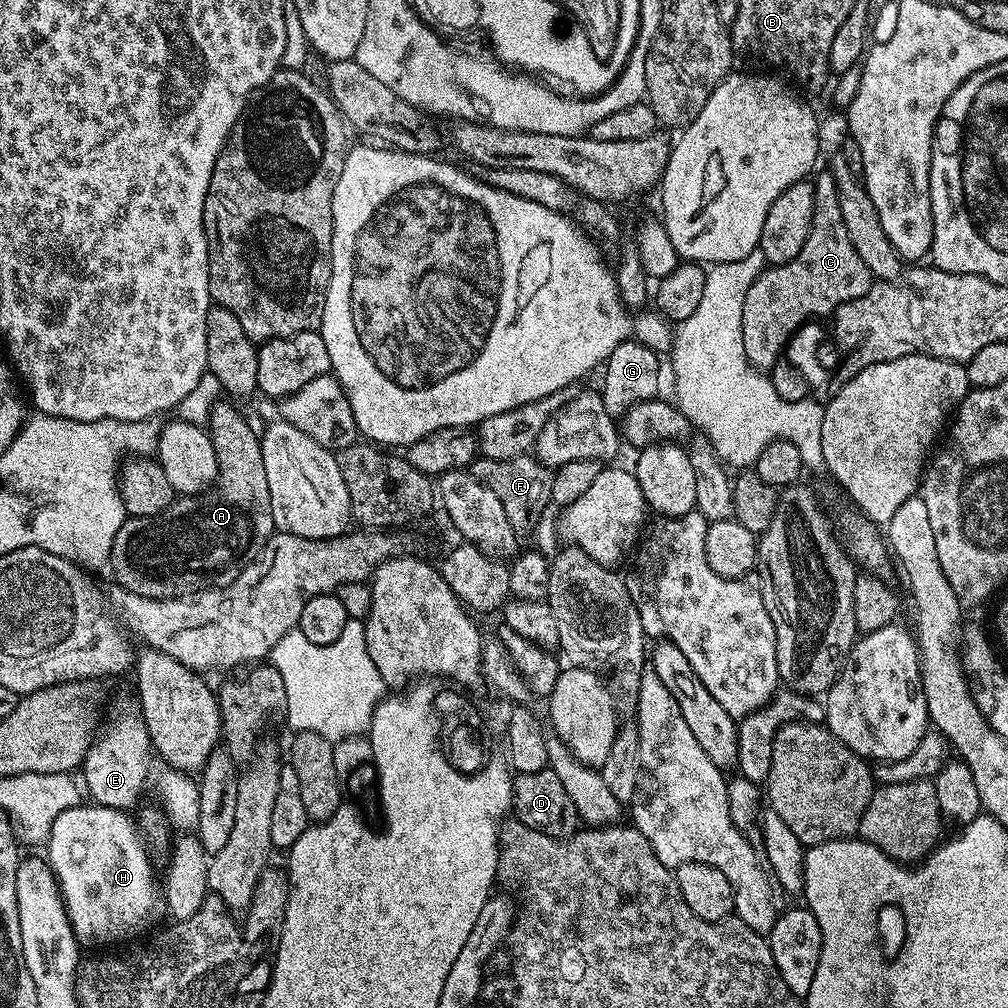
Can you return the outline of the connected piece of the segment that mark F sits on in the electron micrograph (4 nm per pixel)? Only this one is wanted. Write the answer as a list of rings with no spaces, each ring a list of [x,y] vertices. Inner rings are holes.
[[[525,454],[509,460],[495,460],[480,456],[472,461],[470,471],[474,478],[478,478],[478,482],[482,482],[482,486],[487,486],[502,501],[502,507],[506,509],[506,518],[516,531],[517,537],[524,538],[535,530],[544,507],[549,507],[552,499],[550,486],[553,469],[540,463],[535,455]]]

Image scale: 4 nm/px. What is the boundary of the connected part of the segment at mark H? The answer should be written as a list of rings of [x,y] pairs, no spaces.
[[[99,806],[84,807],[71,808],[54,818],[54,826],[46,841],[46,861],[59,885],[64,909],[68,912],[77,941],[84,946],[116,944],[128,935],[136,936],[139,932],[146,931],[152,924],[156,898],[158,902],[156,876],[152,873],[153,861],[133,817],[131,820],[127,811]]]

